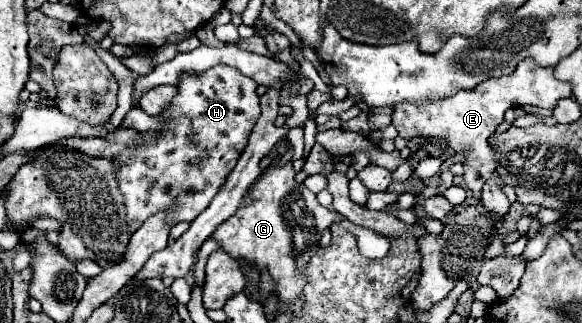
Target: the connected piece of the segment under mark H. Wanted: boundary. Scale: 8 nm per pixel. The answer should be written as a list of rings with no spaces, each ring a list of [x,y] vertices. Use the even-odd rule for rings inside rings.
[[[214,65],[202,75],[182,75],[174,101],[160,115],[164,121],[160,129],[142,135],[148,143],[138,143],[138,147],[130,147],[130,151],[122,151],[122,155],[114,155],[112,159],[118,187],[124,195],[130,233],[158,211],[170,211],[168,225],[176,225],[182,221],[192,223],[208,207],[234,169],[260,117],[256,87],[256,81],[230,65]],[[198,155],[206,155],[206,159],[196,165],[194,159]]]

